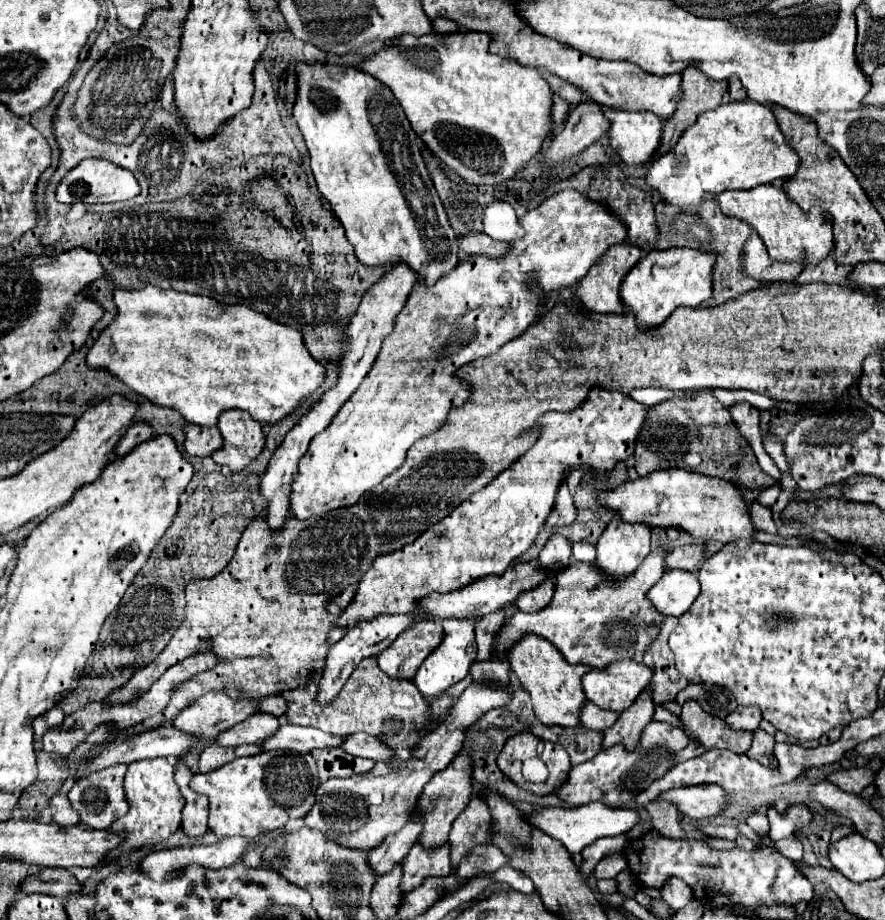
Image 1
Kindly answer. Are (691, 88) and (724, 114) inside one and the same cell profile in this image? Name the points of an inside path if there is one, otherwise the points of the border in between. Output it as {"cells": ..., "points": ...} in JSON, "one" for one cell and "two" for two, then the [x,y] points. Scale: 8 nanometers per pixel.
{"cells":"two","points":[[654,160],[670,151],[678,143],[680,136],[688,129],[688,126],[696,122],[700,114],[715,110],[725,101]]}

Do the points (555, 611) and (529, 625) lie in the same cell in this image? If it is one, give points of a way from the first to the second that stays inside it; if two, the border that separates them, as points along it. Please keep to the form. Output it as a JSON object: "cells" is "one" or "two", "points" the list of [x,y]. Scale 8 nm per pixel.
{"cells":"one","points":[[541,618]]}

